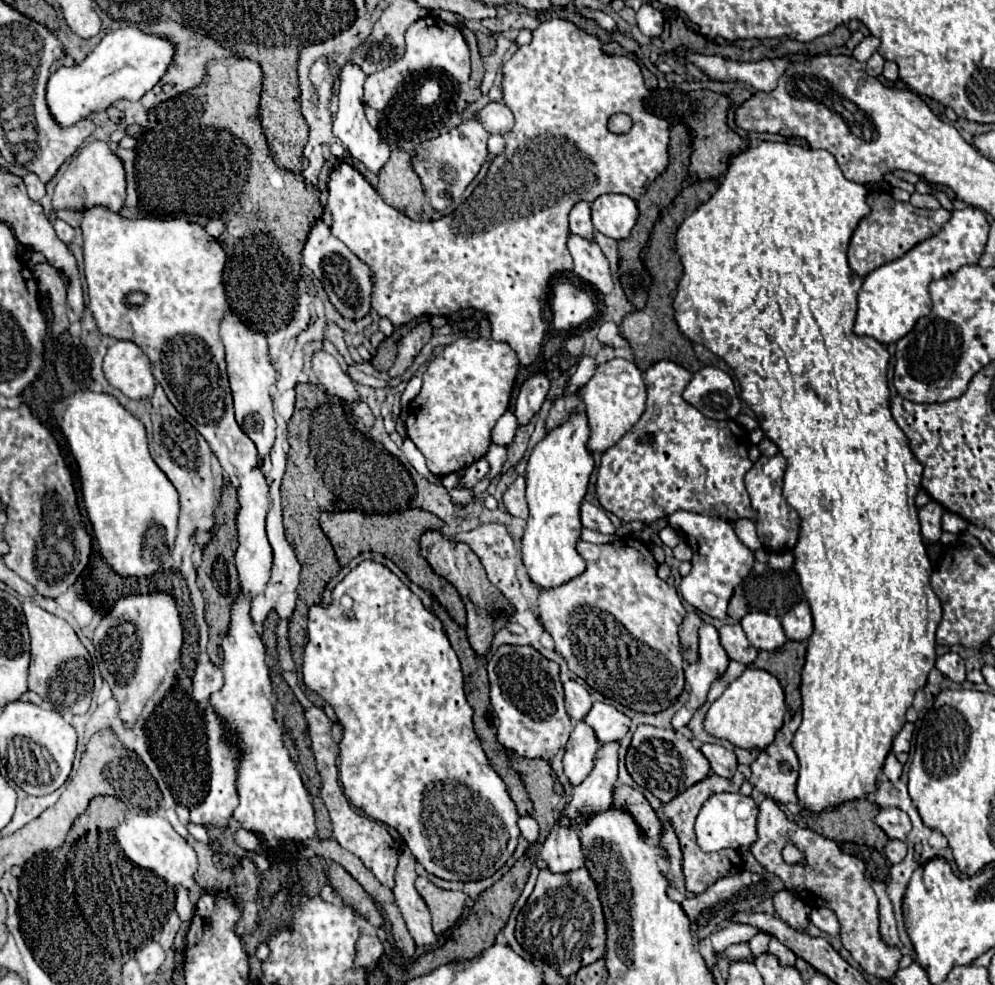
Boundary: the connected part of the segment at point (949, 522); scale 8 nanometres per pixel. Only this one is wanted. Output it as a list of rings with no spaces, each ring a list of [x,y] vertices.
[[[944,512],[944,518],[942,518],[942,530],[944,532],[964,534],[966,532],[966,526],[968,526],[968,522],[962,516],[952,514],[952,512]]]

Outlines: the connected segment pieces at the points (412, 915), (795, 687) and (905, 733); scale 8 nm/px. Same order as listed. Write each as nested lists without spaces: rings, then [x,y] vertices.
[[[406,848],[400,854],[398,860],[398,870],[396,870],[396,886],[394,886],[394,896],[396,904],[406,920],[406,926],[416,942],[416,946],[434,946],[438,942],[434,930],[432,930],[432,918],[426,902],[414,888],[416,880],[416,858],[412,852]]]
[[[788,640],[780,650],[774,652],[762,650],[754,662],[756,668],[776,674],[776,678],[780,680],[787,704],[784,722],[788,722],[800,708],[800,674],[804,668],[804,658],[806,658],[806,644]]]
[[[906,722],[906,726],[900,730],[900,734],[894,738],[894,744],[892,744],[892,752],[898,754],[898,752],[908,752],[910,750],[910,740],[912,740],[912,730],[914,730],[914,724]]]

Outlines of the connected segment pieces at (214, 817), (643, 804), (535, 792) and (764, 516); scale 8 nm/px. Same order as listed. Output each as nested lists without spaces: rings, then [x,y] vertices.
[[[206,708],[206,734],[208,734],[208,754],[210,754],[210,790],[204,802],[190,810],[190,820],[194,824],[214,824],[214,826],[226,826],[228,818],[232,816],[234,808],[238,806],[238,794],[236,794],[236,758],[232,758],[232,750],[224,746],[224,730],[220,730],[220,722],[216,722],[216,714],[212,714],[212,708]]]
[[[618,786],[612,806],[624,806],[636,818],[638,826],[644,830],[650,842],[658,842],[662,838],[664,826],[640,790],[632,786]]]
[[[512,754],[510,758],[512,758],[512,768],[516,768],[516,772],[520,774],[534,804],[532,818],[540,826],[540,836],[548,836],[554,824],[560,822],[562,812],[568,804],[562,784],[548,762],[520,758],[518,754]]]
[[[760,456],[754,466],[746,472],[746,490],[752,500],[752,508],[756,508],[756,528],[758,538],[768,552],[788,552],[796,546],[800,534],[800,516],[792,506],[788,506],[782,494],[782,478],[784,478],[784,456]]]

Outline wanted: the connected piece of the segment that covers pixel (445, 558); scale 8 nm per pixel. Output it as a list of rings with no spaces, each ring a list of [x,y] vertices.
[[[430,530],[430,532],[422,534],[420,550],[422,550],[422,556],[428,560],[428,564],[432,566],[432,570],[438,576],[446,578],[460,592],[462,602],[466,606],[466,614],[468,614],[466,634],[468,634],[470,646],[480,656],[488,654],[496,630],[500,630],[508,622],[508,618],[512,616],[512,606],[508,606],[506,598],[496,590],[496,586],[492,586],[488,582],[484,568],[480,566],[480,560],[476,558],[476,554],[472,554],[472,550],[466,544],[446,540],[446,538],[442,538],[440,532]]]

